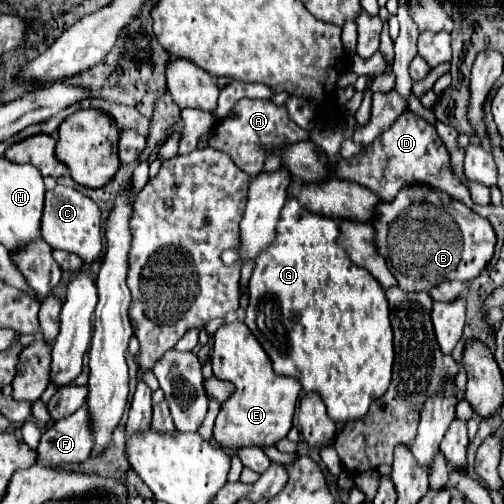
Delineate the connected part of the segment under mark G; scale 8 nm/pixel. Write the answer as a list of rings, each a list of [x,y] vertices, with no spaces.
[[[288,199],[278,227],[276,227],[276,239],[270,243],[270,247],[260,253],[256,257],[256,265],[250,277],[250,305],[246,309],[246,325],[250,327],[250,331],[254,333],[254,337],[258,339],[258,343],[262,345],[262,349],[268,353],[272,367],[278,375],[282,377],[296,377],[302,385],[302,391],[306,393],[318,393],[328,409],[328,417],[336,423],[344,423],[344,421],[356,421],[360,417],[364,417],[364,413],[368,413],[368,407],[372,403],[372,399],[382,397],[392,381],[392,365],[394,365],[394,345],[392,345],[392,327],[390,327],[390,319],[388,319],[388,301],[384,297],[384,289],[380,287],[380,283],[362,267],[354,265],[348,255],[344,253],[344,249],[340,249],[336,245],[336,237],[338,237],[338,223],[334,219],[304,211],[296,199]]]

